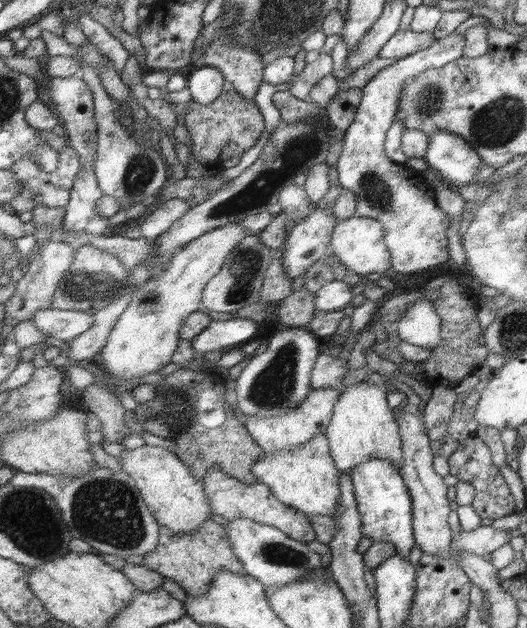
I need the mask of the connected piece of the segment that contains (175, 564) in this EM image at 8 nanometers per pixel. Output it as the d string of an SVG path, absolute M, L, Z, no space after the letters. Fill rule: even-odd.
M207 519L199 529L195 529L193 533L183 533L183 535L160 527L159 545L155 547L155 550L144 554L143 566L159 572L164 579L179 584L186 594L203 596L210 590L215 573L219 571L229 571L235 575L245 576L245 569L238 557L234 548L231 548L226 528Z

